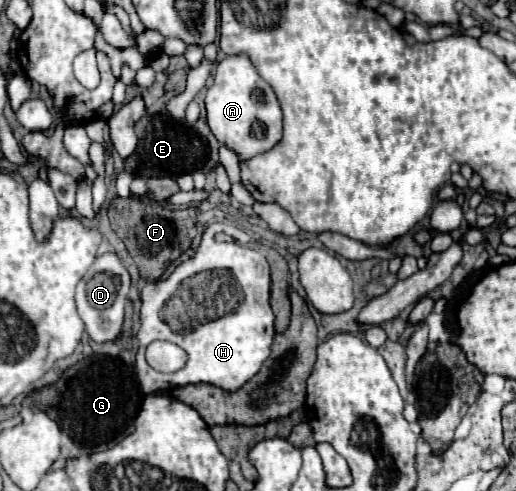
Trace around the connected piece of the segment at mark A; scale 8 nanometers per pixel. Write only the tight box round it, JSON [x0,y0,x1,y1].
[206,55,282,159]

